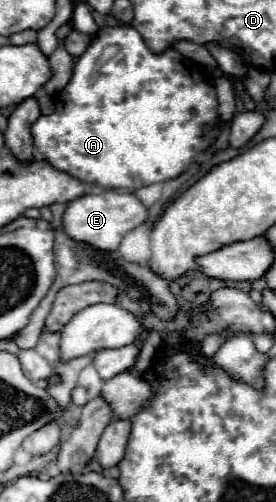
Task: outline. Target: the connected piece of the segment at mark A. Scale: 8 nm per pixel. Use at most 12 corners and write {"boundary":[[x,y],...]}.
{"boundary":[[130,25],[78,57],[34,147],[134,191],[214,143],[216,91]]}

